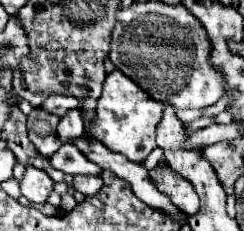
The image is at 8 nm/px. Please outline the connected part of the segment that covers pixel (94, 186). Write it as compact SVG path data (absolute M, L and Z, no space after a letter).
M74 176L74 190L82 192L84 196L98 194L100 186L102 186L102 178L100 176Z

